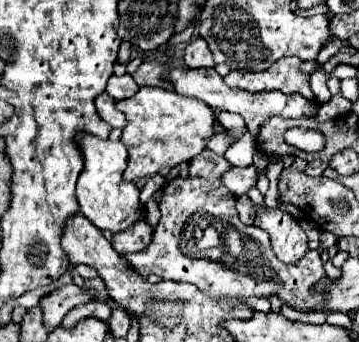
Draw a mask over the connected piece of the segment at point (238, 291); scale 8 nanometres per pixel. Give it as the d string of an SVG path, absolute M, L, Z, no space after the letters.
M205 148L197 158L189 162L189 176L187 180L173 178L163 186L159 210L161 210L161 220L159 226L153 234L153 242L149 244L149 250L141 254L127 254L125 258L129 264L141 274L157 274L163 280L175 280L175 282L189 282L195 284L203 294L207 294L213 300L221 298L271 298L279 296L283 304L301 310L301 312L323 312L325 310L325 292L319 290L315 292L315 284L325 278L325 270L319 258L317 250L309 250L297 266L283 264L277 260L277 256L271 250L269 236L265 230L257 226L243 224L237 216L235 208L235 196L225 190L221 176L231 168L231 164L225 160L225 156L219 156Z

